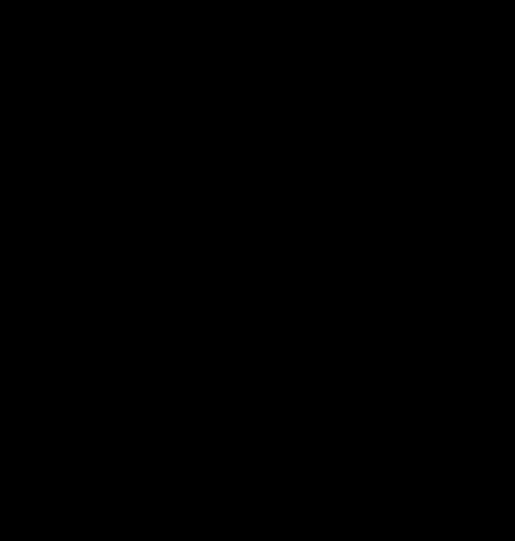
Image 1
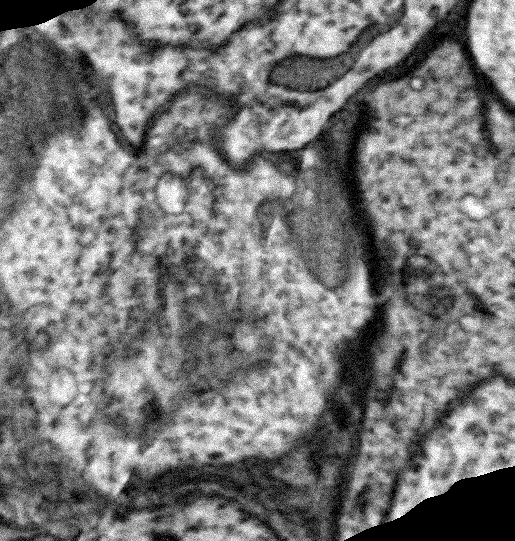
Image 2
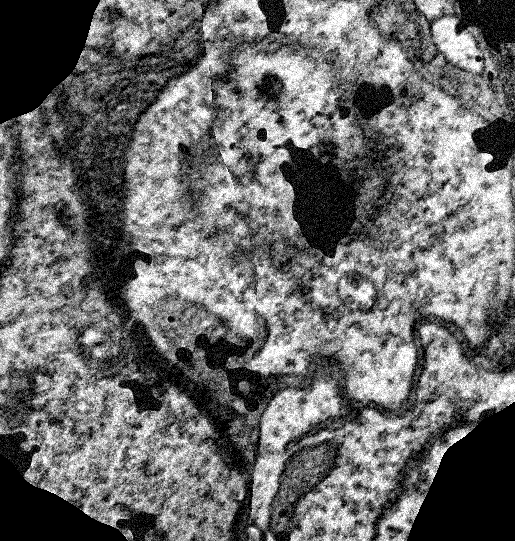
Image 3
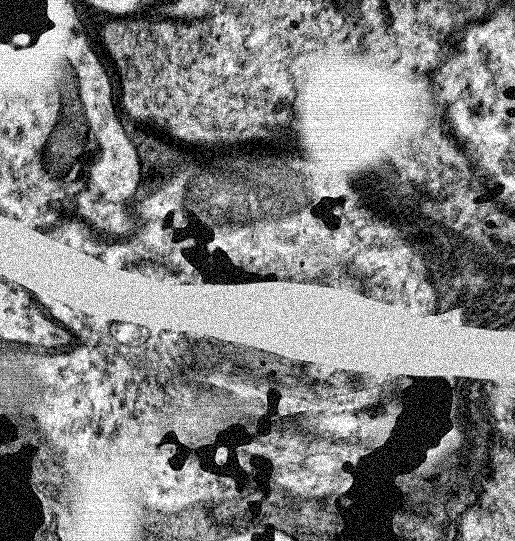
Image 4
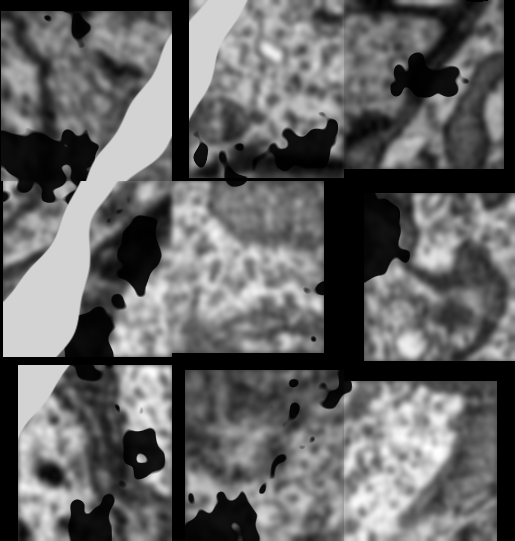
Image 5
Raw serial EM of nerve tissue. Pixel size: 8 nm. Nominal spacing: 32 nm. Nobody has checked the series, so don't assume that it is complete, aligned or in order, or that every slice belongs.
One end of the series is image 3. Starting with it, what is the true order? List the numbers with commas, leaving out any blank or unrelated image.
3, 4, 2, 5

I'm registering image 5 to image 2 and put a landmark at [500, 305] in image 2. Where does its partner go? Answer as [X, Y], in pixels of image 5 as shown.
[110, 44]

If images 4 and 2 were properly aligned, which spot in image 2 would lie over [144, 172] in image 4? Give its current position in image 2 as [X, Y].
[297, 152]

